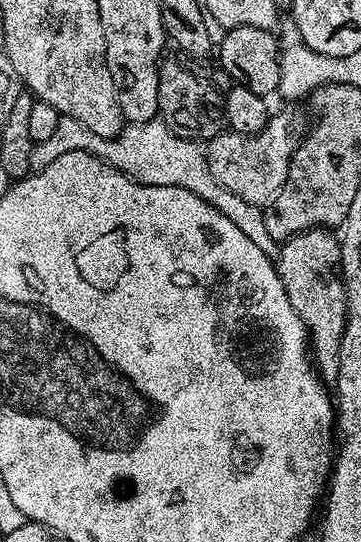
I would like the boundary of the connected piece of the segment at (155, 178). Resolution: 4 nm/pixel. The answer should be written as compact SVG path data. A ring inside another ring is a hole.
M60 117L53 135L46 141L36 144L31 152L31 168L38 171L49 167L49 163L53 163L57 155L65 155L69 151L94 153L96 157L102 157L104 161L111 162L115 169L120 169L126 177L132 177L142 185L185 187L193 191L193 195L217 207L217 211L225 214L230 222L237 223L237 228L251 242L257 243L261 251L269 255L278 254L280 242L275 241L273 235L269 235L269 231L266 230L264 210L253 203L245 203L245 199L233 195L233 191L225 191L225 187L221 187L221 183L217 183L217 179L213 179L209 171L204 146L200 142L186 141L183 137L173 135L173 131L169 131L169 127L162 119L146 121L140 125L127 123L124 124L118 137L101 139L101 135L93 135L93 131L81 127L81 123L68 117Z

